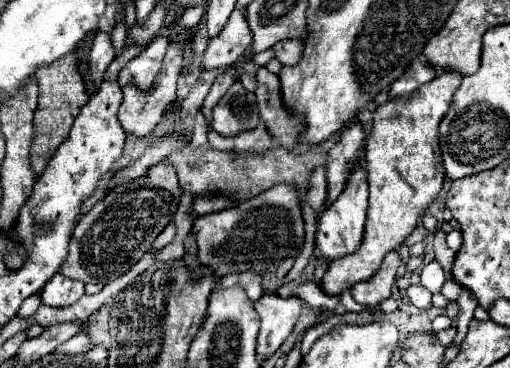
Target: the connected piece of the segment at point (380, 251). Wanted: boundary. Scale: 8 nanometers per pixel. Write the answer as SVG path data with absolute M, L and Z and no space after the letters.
M435 76L435 80L423 84L413 96L403 100L387 100L375 110L373 130L367 140L365 170L369 180L369 210L361 246L347 256L331 260L321 280L321 290L329 296L341 294L345 288L353 288L357 282L369 280L381 266L383 258L401 246L405 238L417 226L419 216L437 198L445 168L439 150L439 122L445 116L455 88L459 88L461 76Z

